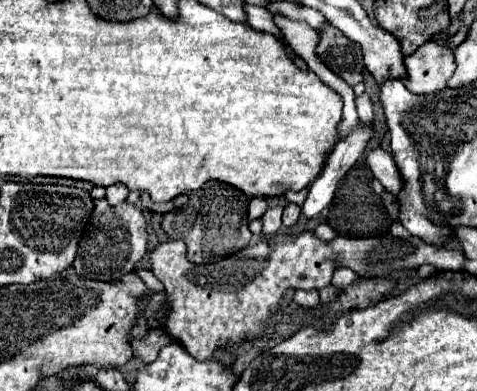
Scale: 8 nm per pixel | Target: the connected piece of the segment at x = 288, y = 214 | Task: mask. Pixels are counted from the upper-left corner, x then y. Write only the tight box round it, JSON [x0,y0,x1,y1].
[282,203,300,227]

